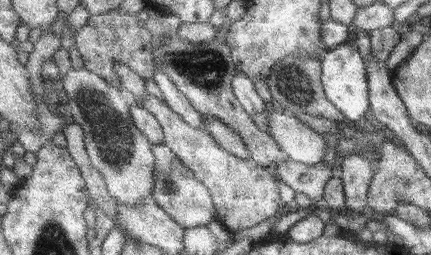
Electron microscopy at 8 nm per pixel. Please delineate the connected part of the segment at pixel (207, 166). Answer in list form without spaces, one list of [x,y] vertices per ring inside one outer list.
[[[148,93],[143,105],[152,112],[160,124],[163,144],[187,167],[193,176],[209,191],[214,209],[215,220],[228,231],[248,229],[280,211],[280,201],[276,177],[271,177],[264,167],[252,161],[252,158],[240,159],[224,151],[214,138],[200,128],[190,127],[173,109],[158,97]]]

